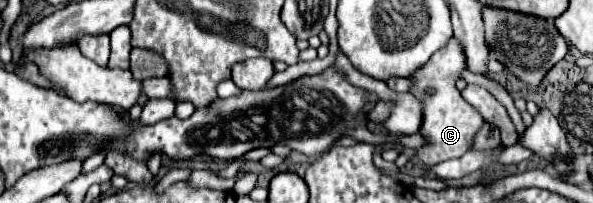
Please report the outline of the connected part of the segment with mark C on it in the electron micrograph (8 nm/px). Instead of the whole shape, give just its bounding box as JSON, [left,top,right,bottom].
[410,36,486,166]

